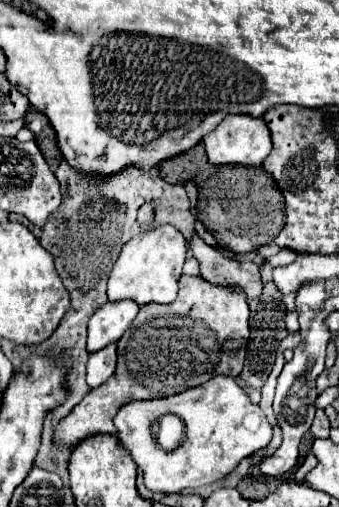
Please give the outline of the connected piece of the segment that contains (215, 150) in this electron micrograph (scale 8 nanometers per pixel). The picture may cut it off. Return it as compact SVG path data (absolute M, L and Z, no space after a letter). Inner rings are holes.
M235 114L223 118L223 122L211 130L205 138L205 152L211 164L241 164L241 166L261 166L271 152L271 136L263 118L249 114Z

